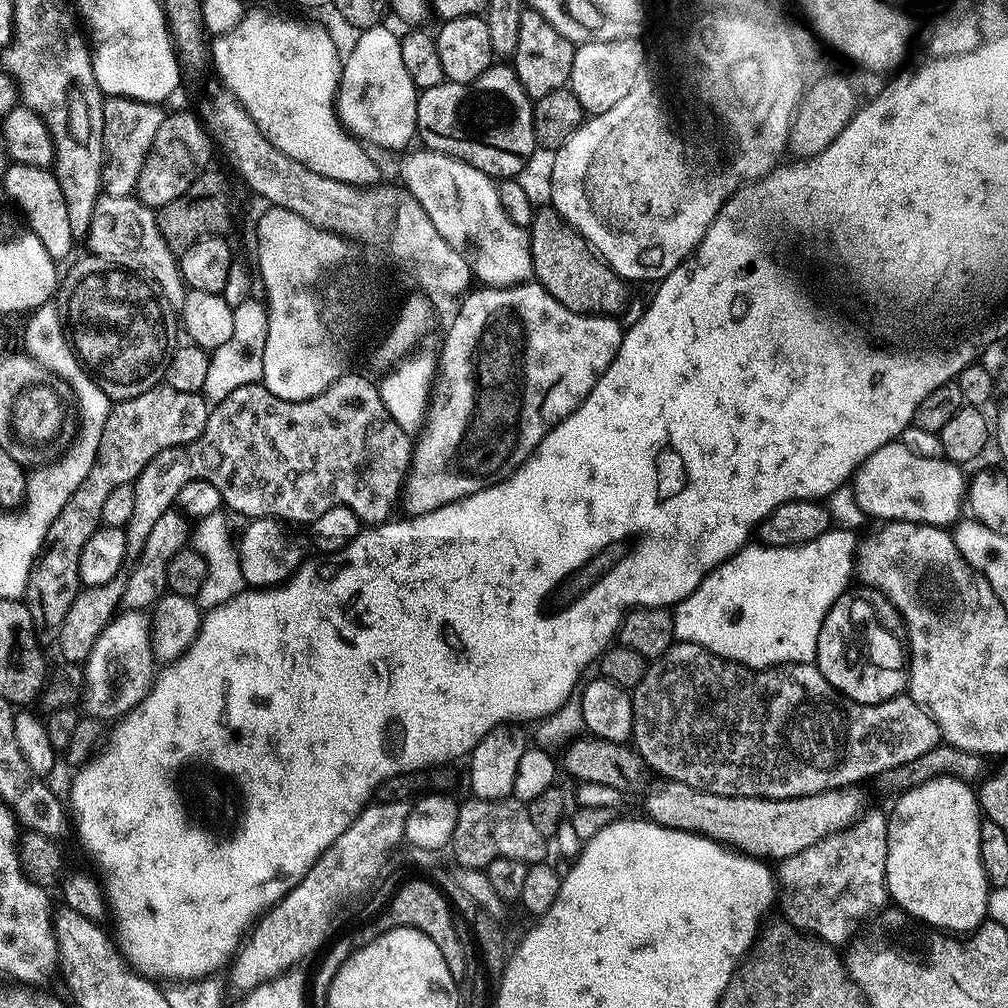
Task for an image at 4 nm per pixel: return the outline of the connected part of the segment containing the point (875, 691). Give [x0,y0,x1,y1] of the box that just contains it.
[816,596,908,704]

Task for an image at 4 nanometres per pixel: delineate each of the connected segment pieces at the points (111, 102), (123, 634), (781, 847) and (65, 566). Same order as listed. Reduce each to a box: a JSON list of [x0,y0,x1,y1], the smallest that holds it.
[[103,96,165,198],[82,610,158,722],[643,779,865,862],[22,383,210,638]]

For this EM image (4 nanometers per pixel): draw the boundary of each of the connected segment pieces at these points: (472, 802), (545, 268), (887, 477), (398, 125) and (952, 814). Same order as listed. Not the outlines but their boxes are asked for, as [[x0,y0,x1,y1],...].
[[450,798,546,869],[527,206,628,317],[850,442,966,526],[336,27,418,150],[886,776,990,934]]

